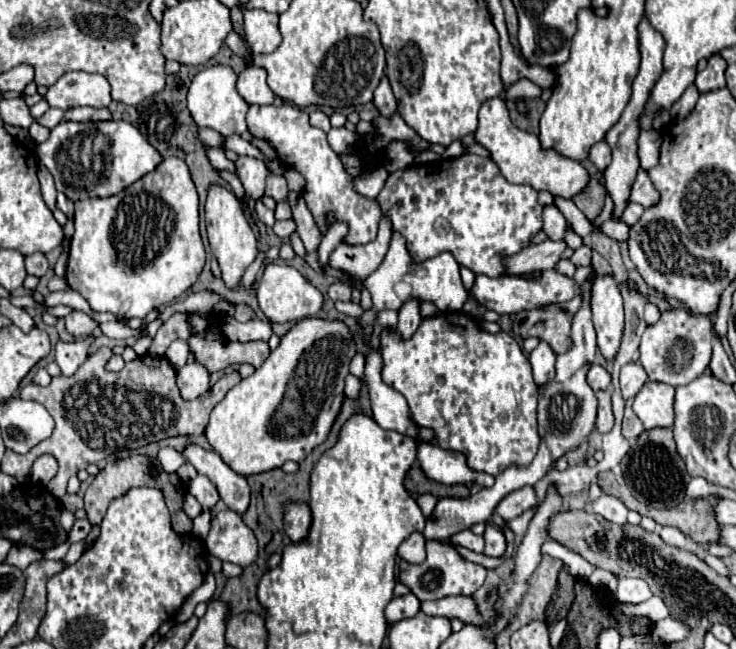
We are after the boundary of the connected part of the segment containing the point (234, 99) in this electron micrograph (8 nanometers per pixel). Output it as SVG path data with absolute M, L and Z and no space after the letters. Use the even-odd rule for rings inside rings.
M211 65L193 77L193 83L189 85L187 91L187 109L199 127L211 127L223 137L233 133L241 135L243 131L247 131L245 115L249 105L237 93L235 81L237 81L237 73L229 65Z

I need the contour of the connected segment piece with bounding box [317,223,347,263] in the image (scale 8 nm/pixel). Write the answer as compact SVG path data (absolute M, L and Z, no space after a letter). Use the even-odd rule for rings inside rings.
M335 223L335 225L323 235L321 245L319 245L319 251L317 251L321 263L327 263L331 251L341 243L341 239L345 237L345 233L347 233L347 225L345 225L345 223Z

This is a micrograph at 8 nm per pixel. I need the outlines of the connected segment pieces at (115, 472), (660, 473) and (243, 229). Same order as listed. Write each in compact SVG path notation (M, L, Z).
M133 455L133 457L127 457L127 459L119 459L115 463L109 463L103 471L99 471L95 475L95 479L91 481L91 485L87 487L85 491L85 511L87 511L87 519L91 521L91 525L99 525L101 519L105 517L105 511L109 507L109 503L115 499L115 497L121 497L125 495L125 491L133 489L133 487L153 487L153 489L161 489L163 495L165 495L165 503L171 511L171 523L173 523L173 529L179 533L179 535L189 535L191 533L191 519L185 515L183 511L183 497L185 497L185 491L183 491L183 483L181 479L173 473L165 473L159 465L157 459L153 457L145 457L145 455Z
M651 429L643 431L635 443L635 447L627 453L627 457L621 463L625 481L635 495L645 505L657 507L657 509L667 509L675 507L685 499L685 487L691 481L691 475L685 469L683 459L679 457L673 441L673 431L671 429Z
M213 185L207 195L205 203L205 217L207 217L207 235L211 243L211 251L221 267L221 277L229 289L237 289L241 285L245 269L255 261L257 257L257 239L253 229L249 227L243 209L237 201L237 197L227 191L225 187Z

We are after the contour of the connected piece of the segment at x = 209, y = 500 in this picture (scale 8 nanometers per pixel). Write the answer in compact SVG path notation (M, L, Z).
M197 475L197 477L189 483L189 493L201 503L203 509L211 509L211 507L219 501L217 489L215 489L213 483L209 481L209 477L205 477L205 475Z

